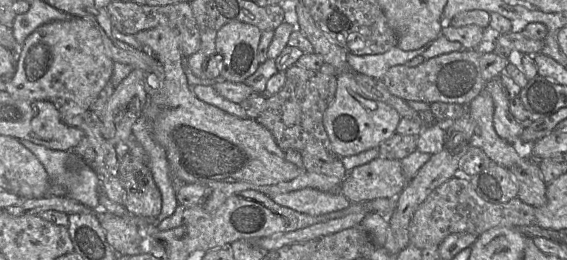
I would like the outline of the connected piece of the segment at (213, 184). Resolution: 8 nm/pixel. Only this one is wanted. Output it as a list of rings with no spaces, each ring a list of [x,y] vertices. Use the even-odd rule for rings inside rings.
[[[159,26],[135,34],[143,50],[152,54],[163,66],[165,80],[160,86],[159,97],[149,97],[142,114],[151,121],[151,133],[155,141],[165,150],[172,177],[183,184],[201,184],[211,190],[211,195],[202,204],[181,206],[168,218],[156,222],[159,230],[170,230],[196,222],[213,214],[229,197],[243,190],[256,190],[268,196],[288,193],[304,188],[314,188],[323,192],[340,192],[343,180],[310,172],[297,167],[286,159],[285,152],[277,145],[272,133],[254,119],[241,119],[196,97],[193,87],[188,84],[183,69],[183,56],[180,50],[178,30]]]

